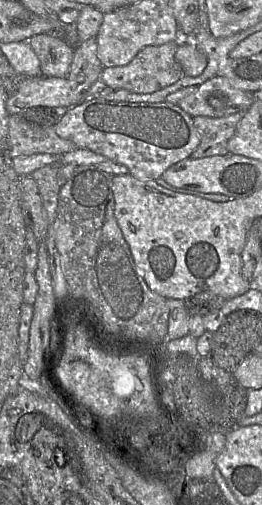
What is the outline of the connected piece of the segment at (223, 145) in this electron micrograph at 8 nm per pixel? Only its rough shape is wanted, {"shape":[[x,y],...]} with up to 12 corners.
{"shape":[[243,114],[194,116],[200,142],[190,157],[229,153]]}

